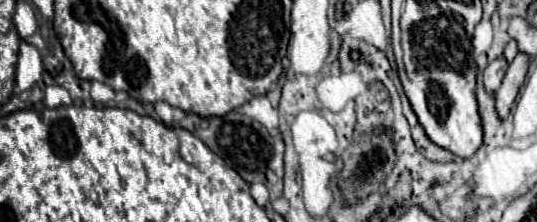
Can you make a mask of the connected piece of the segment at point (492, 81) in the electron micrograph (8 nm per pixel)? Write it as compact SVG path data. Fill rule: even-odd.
M498 57L498 59L490 61L486 71L484 71L484 87L488 91L496 91L502 83L502 77L504 77L506 69L508 69L508 61L504 57Z

